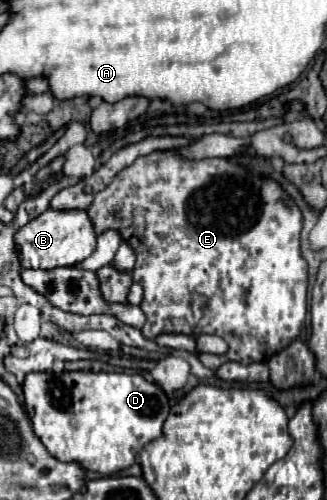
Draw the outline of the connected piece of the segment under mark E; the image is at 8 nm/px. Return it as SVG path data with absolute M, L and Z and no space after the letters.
M167 150L167 152L153 152L149 156L141 156L131 166L121 170L113 178L113 182L95 196L95 200L89 208L89 216L93 220L97 234L113 228L121 234L121 238L137 254L135 270L131 272L131 276L133 276L133 282L143 286L143 302L139 304L147 316L147 322L141 328L143 336L149 340L153 340L159 334L185 334L191 338L197 338L199 334L221 336L229 344L227 354L221 356L219 362L203 362L207 368L217 370L219 364L225 364L225 362L241 362L241 364L267 362L273 354L281 352L285 346L289 346L301 334L305 314L307 314L307 262L301 256L301 240L299 240L303 222L301 222L301 212L297 208L291 208L287 202L289 200L277 182L259 178L259 176L251 174L249 170L245 170L245 166L241 166L229 158L185 160L185 158L177 156L173 150Z

